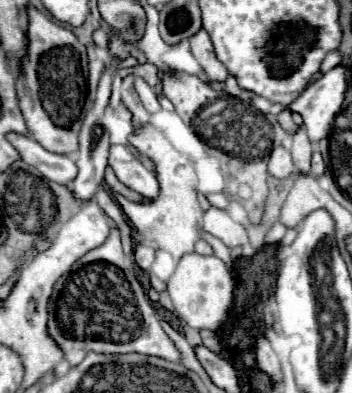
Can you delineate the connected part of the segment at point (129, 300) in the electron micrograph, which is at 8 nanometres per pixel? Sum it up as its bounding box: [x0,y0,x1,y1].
[48,229,180,367]

